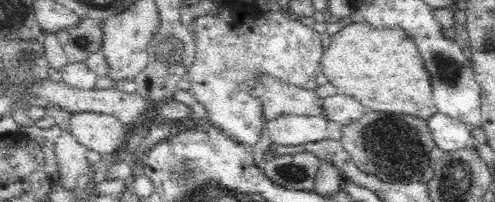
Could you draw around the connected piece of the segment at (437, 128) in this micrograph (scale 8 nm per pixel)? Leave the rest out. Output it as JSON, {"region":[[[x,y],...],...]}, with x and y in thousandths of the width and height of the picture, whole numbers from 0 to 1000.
{"region":[[[887,554],[863,594],[879,723],[903,748],[949,738],[964,723],[964,698],[952,668],[952,624],[923,584],[899,574]]]}

